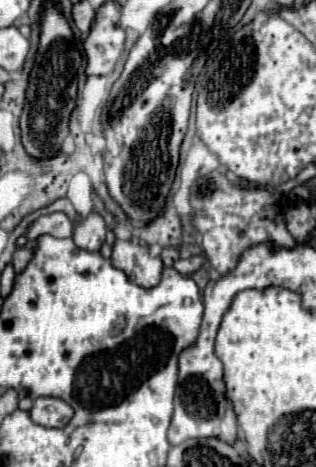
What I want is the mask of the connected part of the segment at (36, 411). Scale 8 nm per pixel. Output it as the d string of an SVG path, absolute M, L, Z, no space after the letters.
M38 397L30 409L32 421L44 427L66 427L72 415L74 411L66 401L52 397Z

